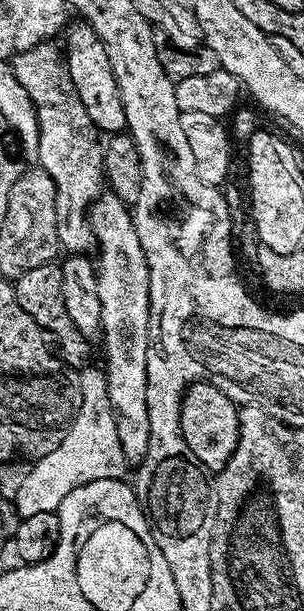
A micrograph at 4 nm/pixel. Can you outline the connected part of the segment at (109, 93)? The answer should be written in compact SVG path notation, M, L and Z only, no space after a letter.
M77 21L73 28L68 28L63 42L63 58L71 73L71 81L75 81L75 89L79 93L79 101L83 101L83 109L87 109L87 117L97 126L98 132L121 133L126 130L123 101L119 97L119 85L115 85L115 73L111 69L111 61L107 57L107 49L103 49L103 41L95 33L95 29L84 21Z

